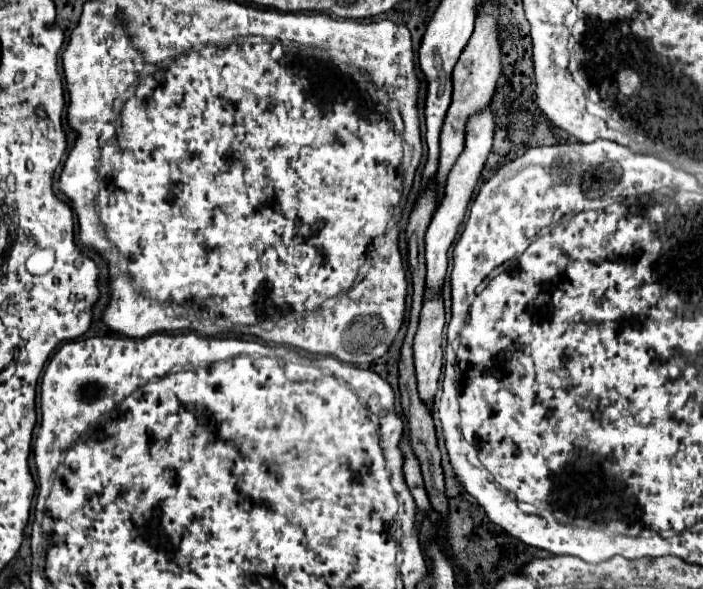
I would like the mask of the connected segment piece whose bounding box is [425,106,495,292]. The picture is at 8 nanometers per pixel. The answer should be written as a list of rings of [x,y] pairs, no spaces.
[[[487,106],[485,110],[481,110],[481,114],[473,116],[471,122],[467,124],[467,144],[465,144],[465,150],[463,154],[459,156],[457,164],[453,166],[449,178],[447,178],[447,188],[445,188],[445,198],[439,206],[439,210],[435,212],[427,232],[425,232],[425,264],[427,264],[427,282],[425,286],[439,292],[443,288],[443,282],[445,282],[445,274],[447,274],[447,252],[455,240],[455,234],[457,234],[457,228],[459,224],[463,222],[463,216],[465,216],[465,210],[467,210],[467,204],[471,200],[471,194],[473,194],[473,188],[479,180],[479,174],[483,170],[483,164],[491,152],[491,146],[493,146],[493,132],[495,132],[495,110],[491,106]]]

